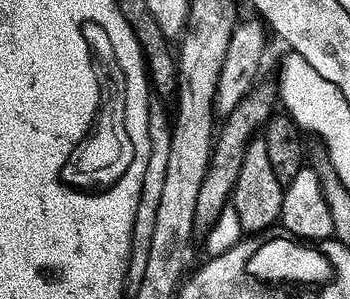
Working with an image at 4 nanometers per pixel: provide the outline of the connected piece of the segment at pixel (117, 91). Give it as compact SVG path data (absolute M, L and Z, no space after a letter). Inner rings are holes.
M115 71L113 75L103 77L107 79L97 79L98 94L101 95L97 115L91 119L91 126L85 132L83 142L69 155L64 171L64 176L69 181L88 185L92 191L110 188L110 185L119 182L122 176L127 176L136 161L133 155L133 131L129 128L135 88L129 83L130 78L125 71ZM95 173L107 174L104 177L95 177Z

